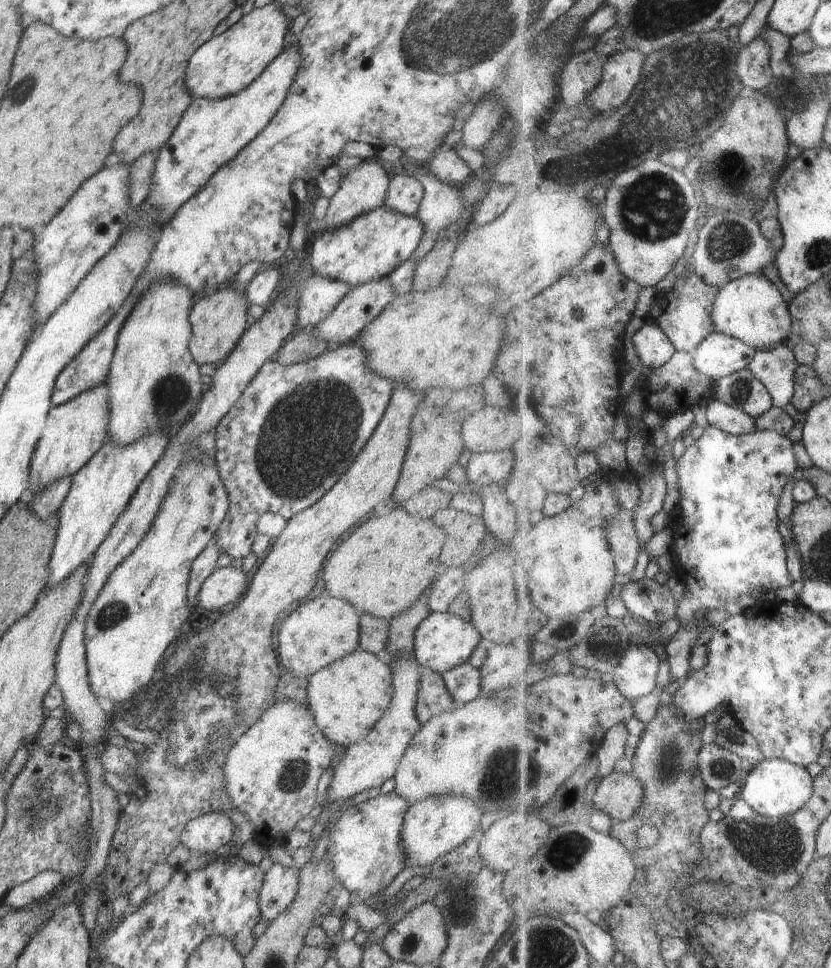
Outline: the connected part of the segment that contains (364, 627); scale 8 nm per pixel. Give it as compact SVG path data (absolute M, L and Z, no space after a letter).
M359 611L359 626L359 648L385 660L389 622L384 618L376 618L376 616L370 616L366 612Z

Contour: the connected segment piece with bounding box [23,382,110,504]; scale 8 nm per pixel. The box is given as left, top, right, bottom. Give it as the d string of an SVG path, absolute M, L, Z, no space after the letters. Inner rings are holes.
M106 382L84 390L82 394L58 406L52 406L41 432L40 440L36 443L32 462L30 463L30 484L23 501L29 504L31 496L36 496L40 488L60 478L74 476L102 448L108 440L108 386Z

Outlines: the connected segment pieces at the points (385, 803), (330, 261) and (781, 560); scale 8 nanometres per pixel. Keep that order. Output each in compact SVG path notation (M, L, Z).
M394 791L379 794L359 804L351 804L331 828L327 854L332 860L336 881L350 892L352 905L381 893L406 867L400 828L408 808L406 800Z
M382 205L372 212L356 216L344 225L314 230L310 237L312 253L308 260L318 276L346 282L350 287L356 287L386 278L400 264L413 257L414 250L426 236L418 218L406 216Z
M710 424L703 432L703 435L695 442L694 445L687 448L686 454L678 461L678 473L679 473L679 492L680 492L680 504L684 512L682 520L678 520L678 524L674 526L675 530L674 544L672 544L672 553L677 557L679 565L681 567L681 577L688 587L688 592L679 601L679 614L678 618L682 622L682 626L679 631L669 640L665 650L664 656L671 662L671 670L676 680L682 680L682 678L690 677L693 672L692 667L692 655L695 651L695 647L698 646L697 638L702 632L702 622L706 620L706 613L711 610L723 609L724 602L736 602L740 596L748 596L758 594L762 590L768 588L768 592L778 590L781 588L788 588L794 584L790 572L788 572L788 552L786 552L786 542L780 534L780 518L778 518L778 506L780 506L780 498L782 498L782 492L786 488L786 484L790 482L792 474L796 474L798 470L798 460L796 460L796 454L794 454L794 444L789 436L784 435L782 432L776 430L760 430L750 434L736 436L735 434L724 432L723 428L718 428Z

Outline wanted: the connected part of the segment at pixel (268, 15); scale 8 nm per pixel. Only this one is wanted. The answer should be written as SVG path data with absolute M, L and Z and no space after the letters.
M273 2L262 8L254 8L225 32L212 37L196 49L188 60L184 82L190 96L198 98L224 98L236 96L252 84L257 76L287 46L291 22L282 10L282 5Z

